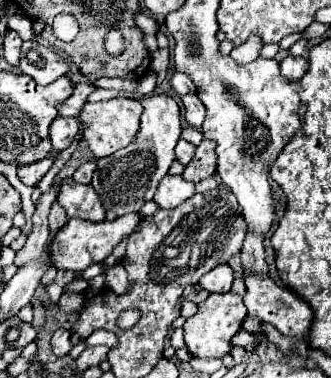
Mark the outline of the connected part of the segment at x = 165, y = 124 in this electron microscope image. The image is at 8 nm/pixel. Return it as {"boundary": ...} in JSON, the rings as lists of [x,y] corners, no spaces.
{"boundary":[[[155,93],[153,97],[143,97],[143,115],[141,115],[141,131],[133,139],[131,145],[115,151],[109,157],[97,159],[97,169],[93,173],[93,187],[103,197],[103,205],[113,209],[117,215],[133,213],[143,207],[145,201],[153,199],[159,181],[167,175],[175,159],[175,145],[181,137],[183,117],[177,101],[169,93]]]}

